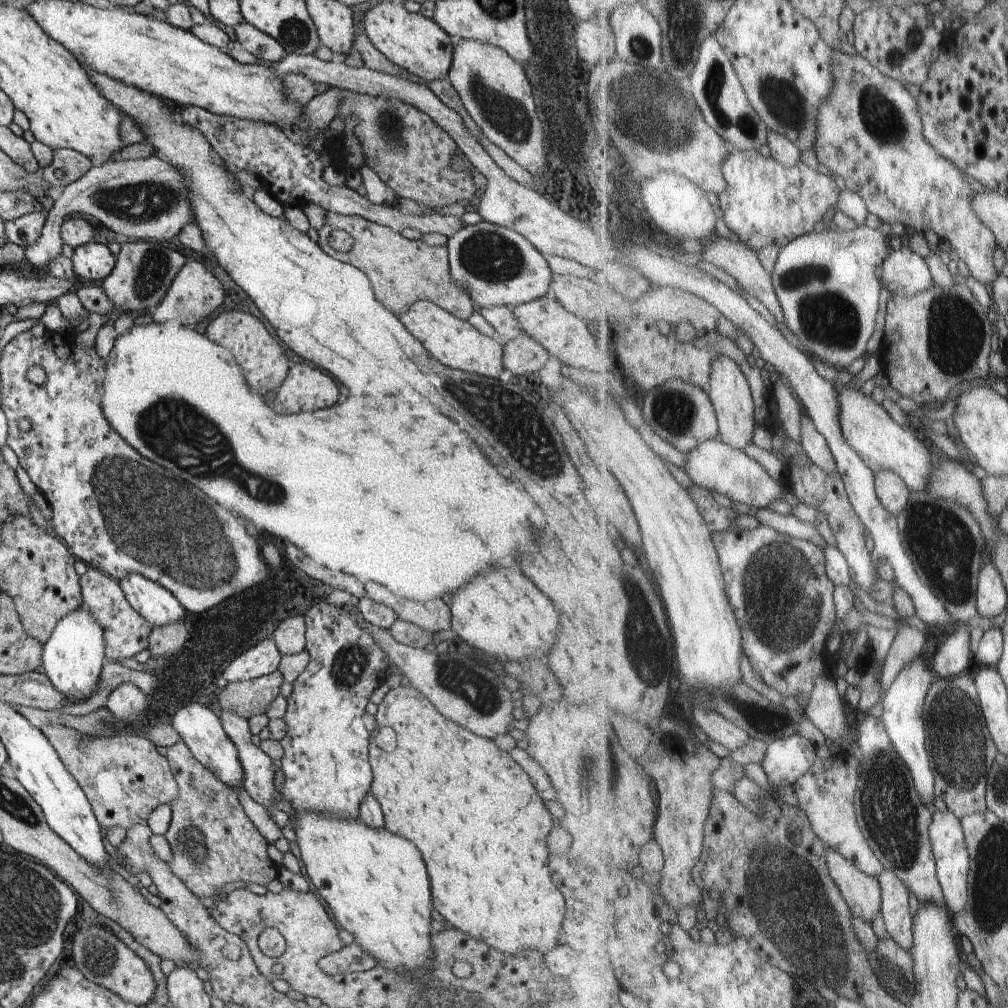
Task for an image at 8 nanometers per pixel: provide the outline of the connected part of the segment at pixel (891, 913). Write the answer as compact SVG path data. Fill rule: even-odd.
M886 870L879 878L882 882L883 915L888 932L903 948L913 951L915 940L915 918L910 908L912 890L893 870Z

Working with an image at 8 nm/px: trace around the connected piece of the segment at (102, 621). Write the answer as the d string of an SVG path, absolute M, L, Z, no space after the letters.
M90 567L90 570L79 578L79 584L83 605L88 608L89 614L102 628L105 659L111 662L122 661L125 658L134 659L149 646L148 638L154 627L131 608L118 581Z

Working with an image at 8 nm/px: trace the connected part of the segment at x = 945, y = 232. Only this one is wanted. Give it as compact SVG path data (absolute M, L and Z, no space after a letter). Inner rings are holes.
M836 48L835 52L835 70L836 75L839 77L838 85L836 86L835 92L828 103L824 104L824 107L820 112L820 123L819 123L819 141L816 147L818 159L826 167L829 167L832 174L839 177L845 186L858 192L862 197L866 198L870 211L876 214L885 224L889 226L894 223L905 223L909 228L912 226L918 233L925 233L926 230L932 228L939 236L943 239L948 239L953 248L959 255L972 254L970 260L974 262L965 262L971 270L972 276L978 279L981 283L986 286L993 286L1002 276L998 266L996 266L996 258L994 258L994 252L998 250L998 238L992 228L989 228L983 219L979 216L979 213L975 210L975 199L977 196L976 188L972 186L972 182L968 180L967 173L960 168L954 161L944 157L938 149L935 148L934 144L931 144L926 137L925 131L925 119L921 110L921 103L919 98L916 98L906 85L892 76L887 76L882 70L879 70L868 58L865 58L862 54L846 54L839 48Z

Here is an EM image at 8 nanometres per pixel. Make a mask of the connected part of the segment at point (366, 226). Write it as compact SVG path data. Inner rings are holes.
M329 211L325 214L325 224L317 234L320 249L331 258L352 264L364 272L376 300L396 316L402 315L415 301L422 299L464 321L468 321L474 313L473 300L452 279L446 247L428 246L420 239L408 240L400 233L360 216L340 215ZM337 229L346 231L354 239L349 252L337 252L330 247L329 237Z

